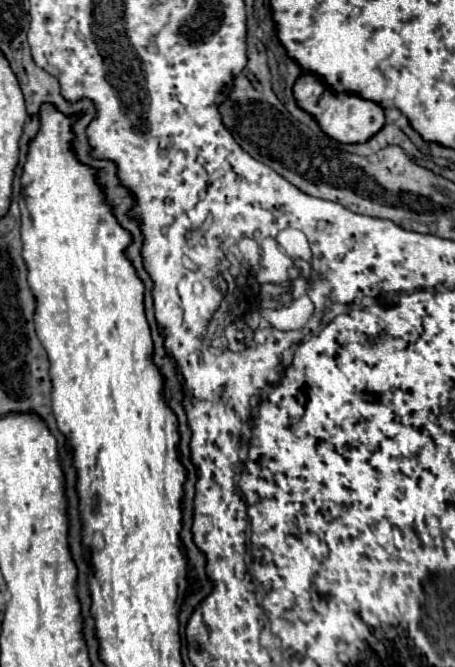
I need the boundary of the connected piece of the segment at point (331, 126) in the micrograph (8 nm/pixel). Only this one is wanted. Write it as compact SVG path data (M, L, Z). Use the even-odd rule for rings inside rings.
M303 73L295 81L293 95L297 99L297 105L317 119L323 133L327 133L329 137L333 137L341 143L365 143L385 125L383 107L379 103L363 99L359 95L349 95L345 99L339 99L337 93L327 83L323 83L321 77L317 77L313 73Z

